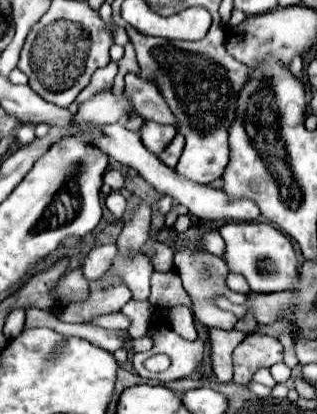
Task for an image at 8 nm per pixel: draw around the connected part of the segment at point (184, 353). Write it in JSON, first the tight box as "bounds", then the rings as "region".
{"bounds":[131,327,205,381],"region":[[[155,327],[151,333],[151,339],[153,339],[153,347],[147,353],[131,357],[131,363],[141,377],[151,379],[151,375],[155,375],[143,367],[143,361],[155,353],[165,353],[171,359],[171,367],[167,371],[155,375],[159,381],[185,379],[185,377],[193,375],[197,369],[203,375],[203,369],[201,369],[203,367],[203,355],[205,355],[205,341],[203,339],[189,343],[165,327]]]}

